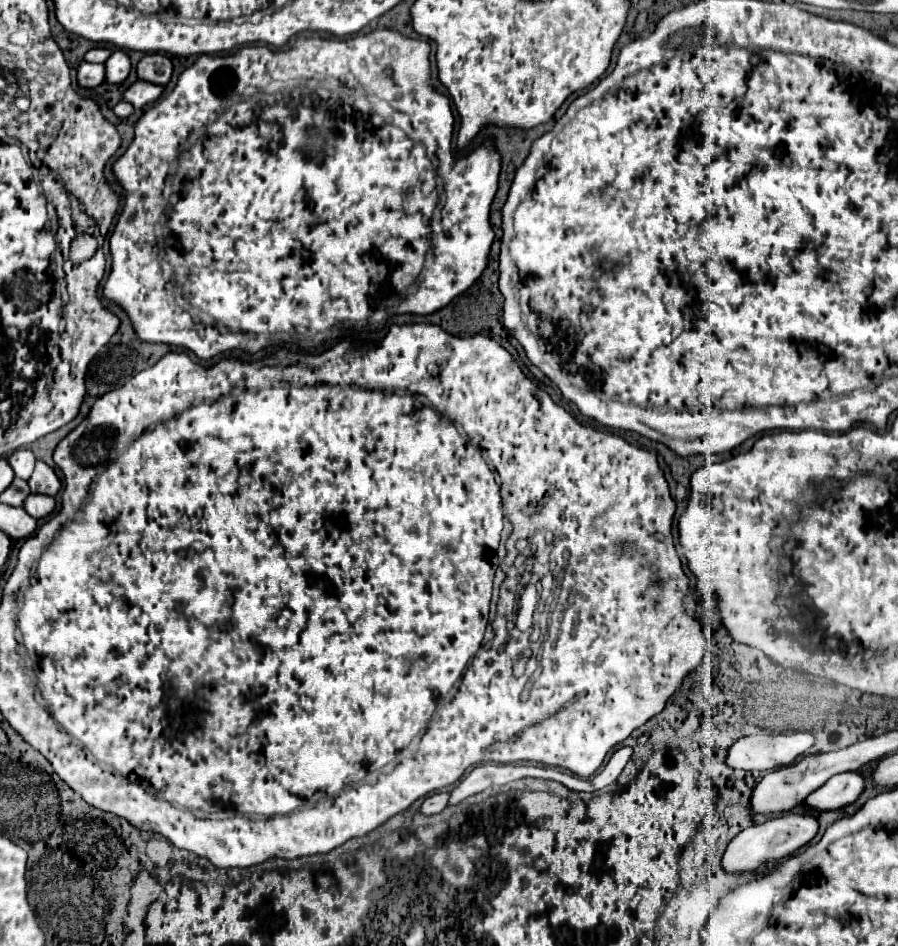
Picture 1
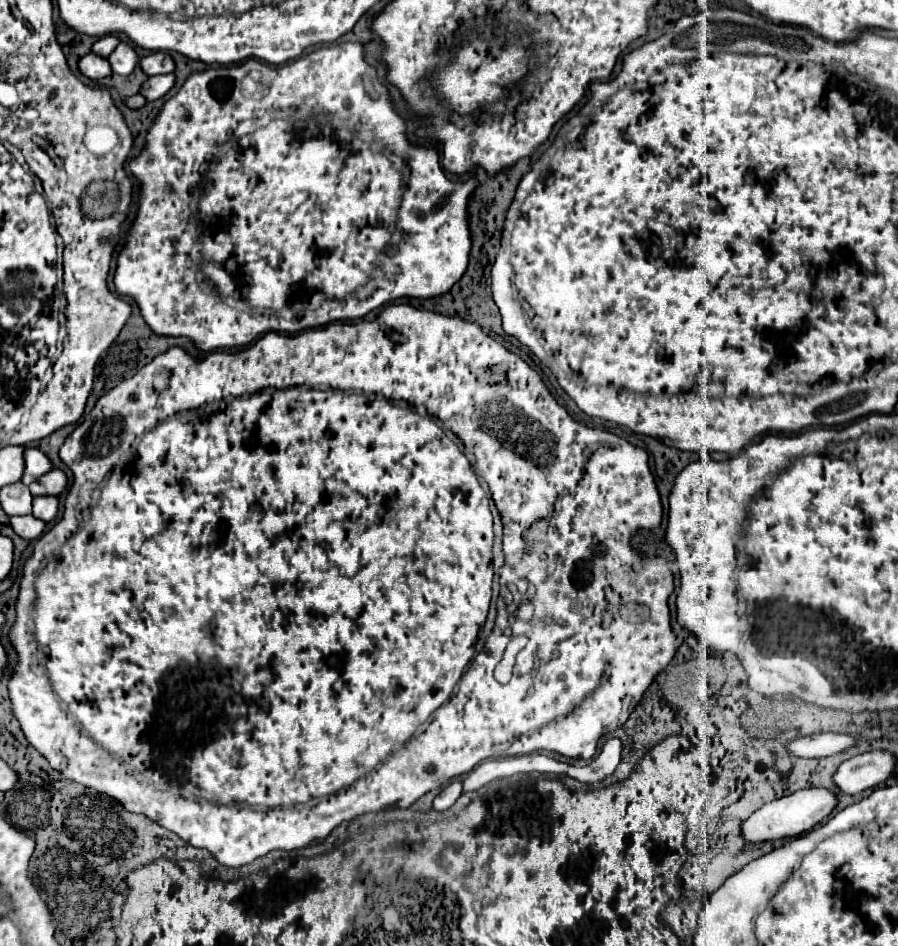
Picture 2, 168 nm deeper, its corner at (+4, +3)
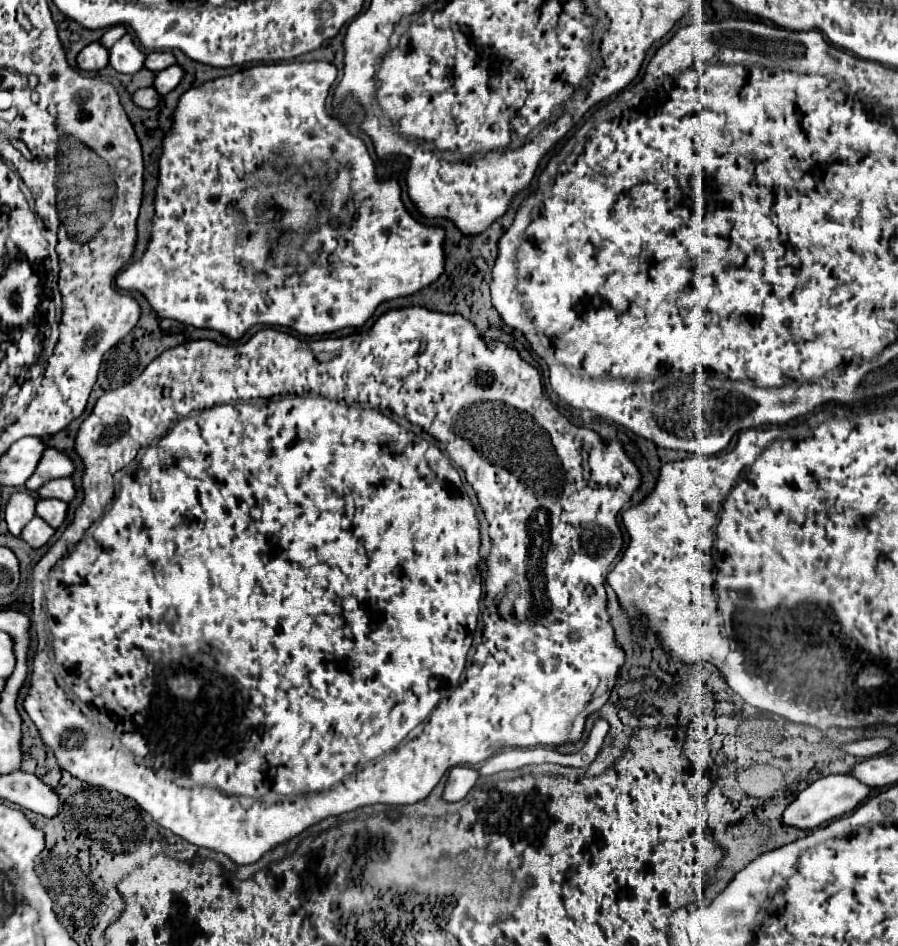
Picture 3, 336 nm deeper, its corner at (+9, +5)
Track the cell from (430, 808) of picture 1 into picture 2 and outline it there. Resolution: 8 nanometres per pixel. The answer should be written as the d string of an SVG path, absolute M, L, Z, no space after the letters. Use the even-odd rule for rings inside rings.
M452 781L446 789L442 789L442 791L436 795L432 807L434 807L436 811L446 811L448 807L454 805L454 801L460 797L460 793L462 793L462 783L460 783L460 781Z

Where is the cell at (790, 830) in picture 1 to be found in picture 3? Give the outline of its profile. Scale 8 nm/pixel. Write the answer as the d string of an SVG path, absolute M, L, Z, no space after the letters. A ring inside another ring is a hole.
M827 775L827 777L821 777L815 783L811 783L803 793L799 793L799 797L785 809L781 821L785 825L799 827L799 829L815 829L829 819L851 813L865 797L869 797L871 791L873 791L871 785L861 783L853 775L851 777L849 775Z

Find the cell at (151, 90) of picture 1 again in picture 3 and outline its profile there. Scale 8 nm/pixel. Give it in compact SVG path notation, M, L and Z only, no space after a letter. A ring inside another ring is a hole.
M171 65L165 71L157 73L157 77L155 77L155 89L161 95L167 95L169 91L173 91L179 85L179 81L183 79L183 75L185 75L185 71L183 71L181 65Z

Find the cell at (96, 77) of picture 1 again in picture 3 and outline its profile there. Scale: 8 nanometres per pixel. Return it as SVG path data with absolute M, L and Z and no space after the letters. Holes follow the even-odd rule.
M99 41L89 43L77 55L77 65L83 71L101 71L103 67L107 67L107 63L109 63L109 53L107 53L107 49Z

